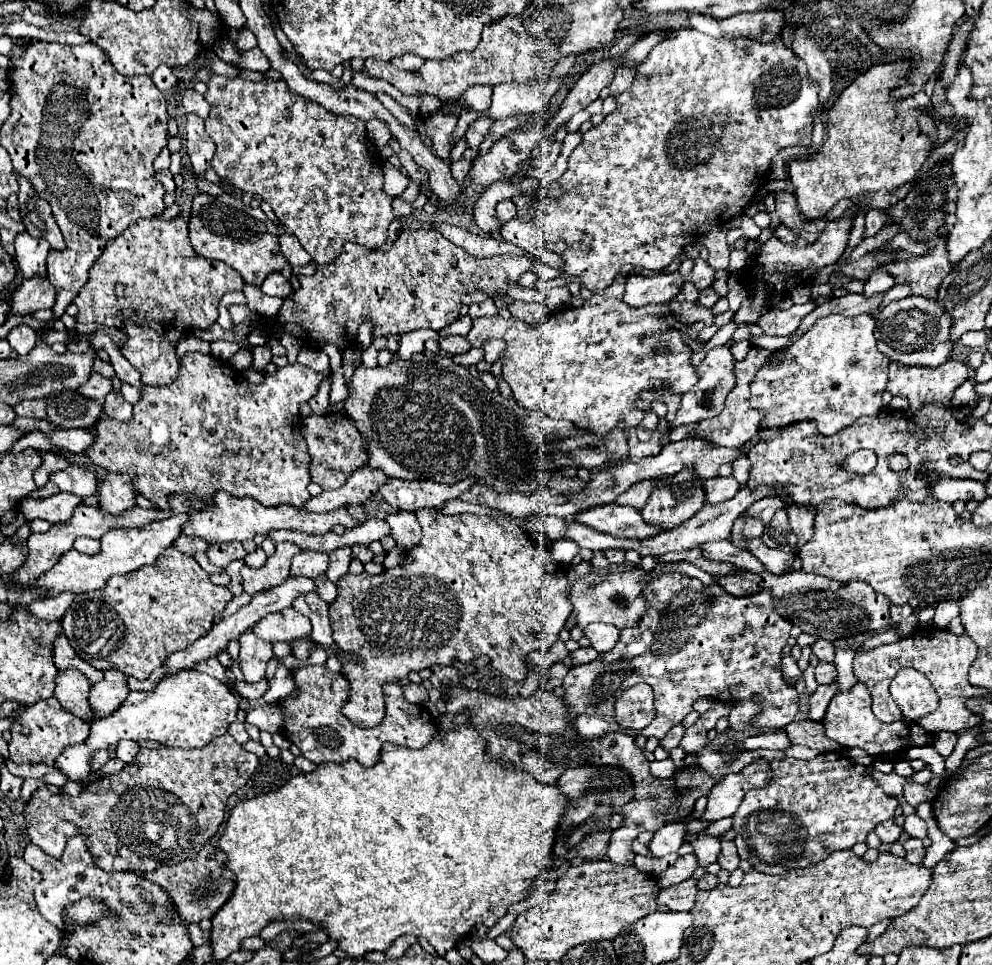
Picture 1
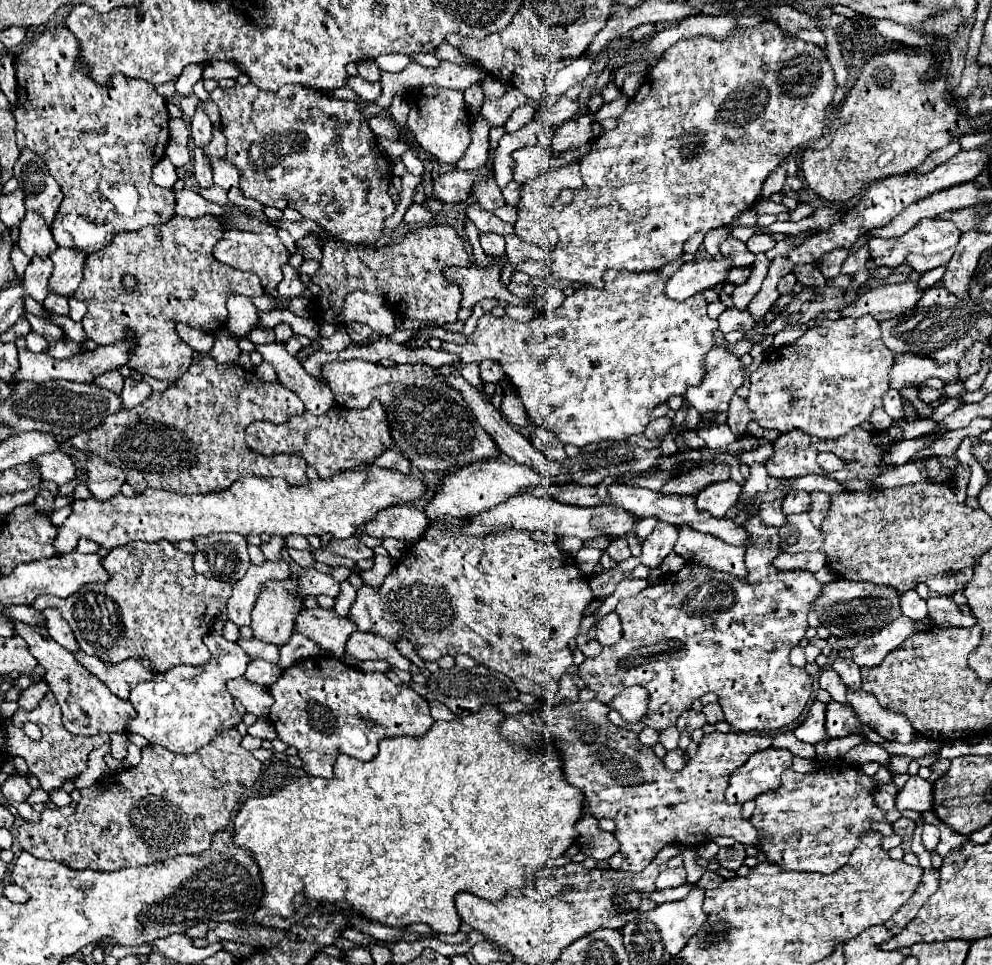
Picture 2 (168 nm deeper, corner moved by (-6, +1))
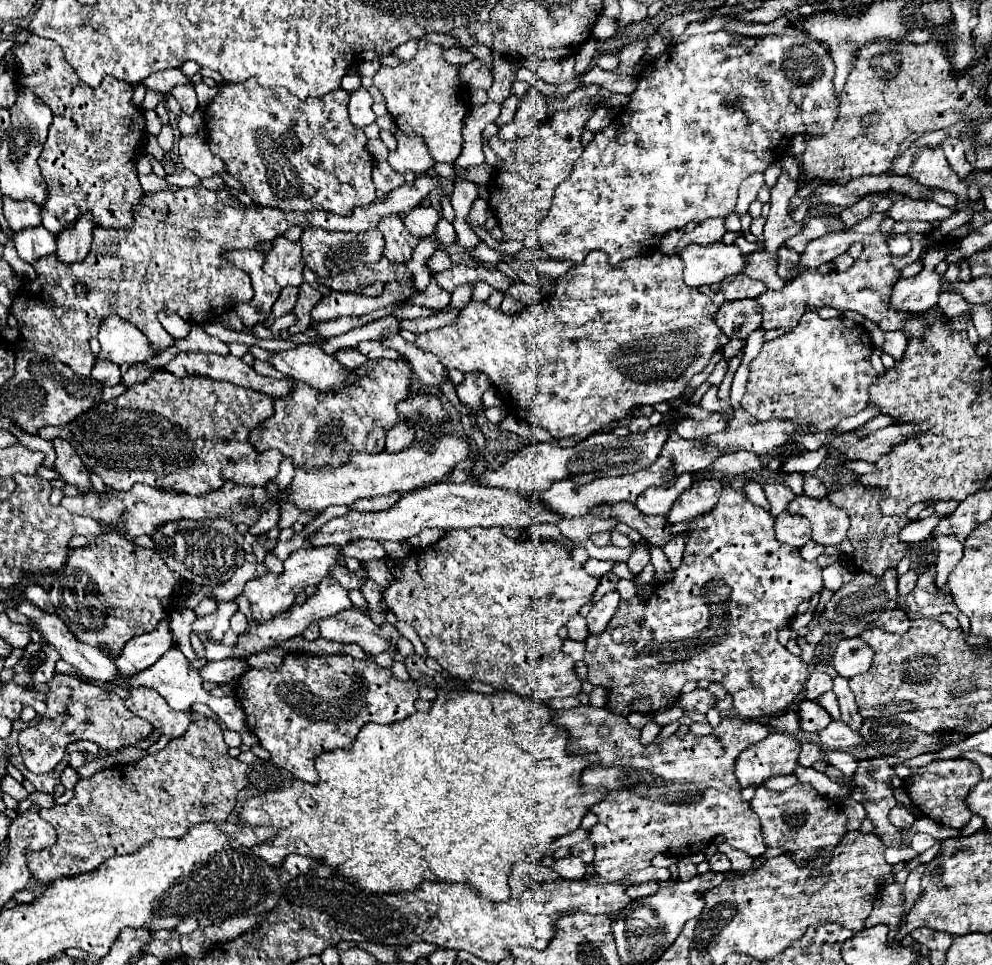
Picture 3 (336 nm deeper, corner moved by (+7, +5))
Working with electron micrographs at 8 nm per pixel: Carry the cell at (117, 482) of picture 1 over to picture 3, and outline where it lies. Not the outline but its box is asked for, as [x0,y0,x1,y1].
[52,439,92,491]

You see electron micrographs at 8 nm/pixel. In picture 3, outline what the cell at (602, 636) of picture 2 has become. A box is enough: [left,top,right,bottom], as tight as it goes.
[586,591,620,635]

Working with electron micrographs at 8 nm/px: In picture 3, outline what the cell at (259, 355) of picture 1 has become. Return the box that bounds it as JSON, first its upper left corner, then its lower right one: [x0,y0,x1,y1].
[266,287,298,325]

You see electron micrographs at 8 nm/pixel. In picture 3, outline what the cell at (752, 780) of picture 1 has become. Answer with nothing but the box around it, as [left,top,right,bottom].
[734,733,800,787]

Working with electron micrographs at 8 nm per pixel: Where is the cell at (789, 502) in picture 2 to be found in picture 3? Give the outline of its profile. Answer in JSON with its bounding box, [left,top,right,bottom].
[788,495,848,547]

